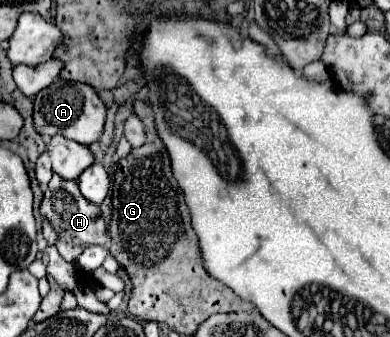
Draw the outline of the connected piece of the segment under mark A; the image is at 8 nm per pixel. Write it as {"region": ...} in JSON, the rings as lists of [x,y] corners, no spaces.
{"region":[[[58,79],[50,87],[42,89],[34,99],[34,125],[36,131],[46,139],[60,133],[68,139],[76,139],[84,145],[92,145],[102,137],[104,119],[106,119],[106,105],[96,95],[96,91],[86,83]]]}

